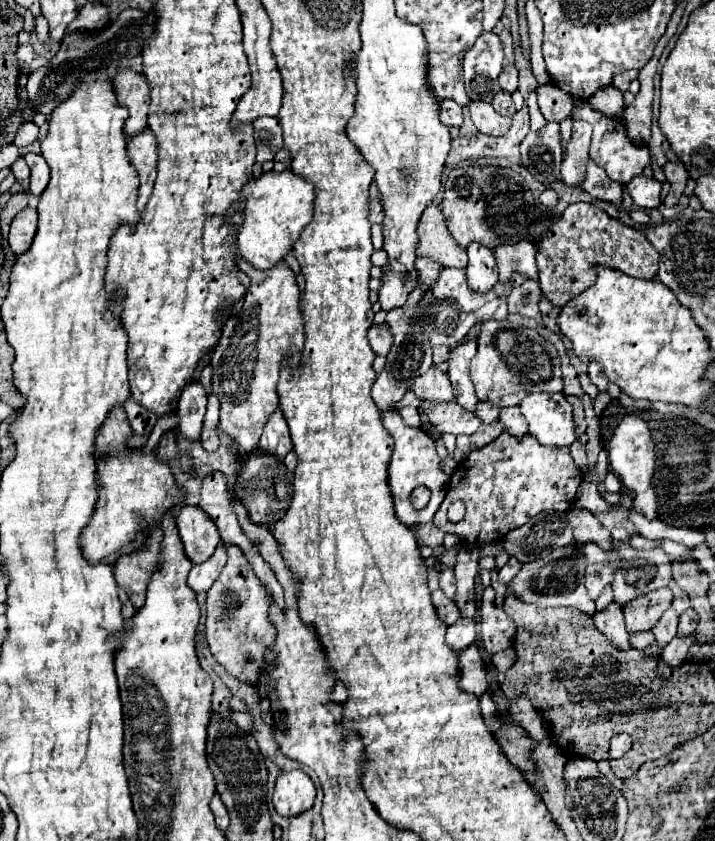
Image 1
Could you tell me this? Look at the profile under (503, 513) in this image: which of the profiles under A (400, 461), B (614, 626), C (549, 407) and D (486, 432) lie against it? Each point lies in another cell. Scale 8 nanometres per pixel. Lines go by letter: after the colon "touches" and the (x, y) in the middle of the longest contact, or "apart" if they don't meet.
A: touches (443, 498)
B: apart
C: touches (546, 444)
D: touches (489, 442)

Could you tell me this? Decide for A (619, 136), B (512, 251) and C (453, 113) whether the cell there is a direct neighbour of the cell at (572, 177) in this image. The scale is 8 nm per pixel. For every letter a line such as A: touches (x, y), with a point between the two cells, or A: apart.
A: touches (592, 133)
B: apart
C: apart

